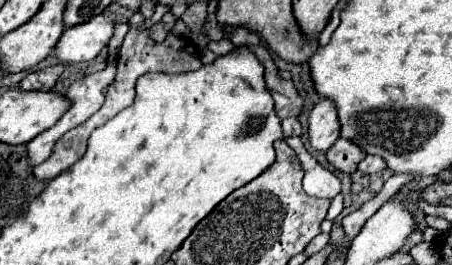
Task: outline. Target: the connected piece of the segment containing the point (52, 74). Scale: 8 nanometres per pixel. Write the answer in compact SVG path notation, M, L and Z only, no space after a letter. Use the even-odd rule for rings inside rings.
M56 65L56 67L44 67L44 69L34 69L34 71L30 71L18 83L18 87L22 91L34 91L34 89L36 91L50 91L56 85L60 73L62 73L60 65Z

